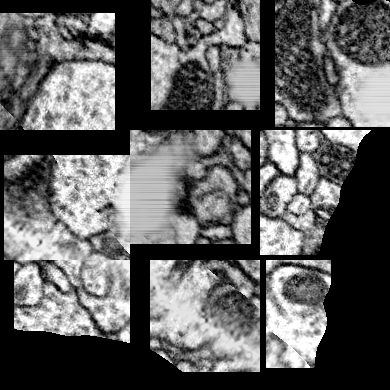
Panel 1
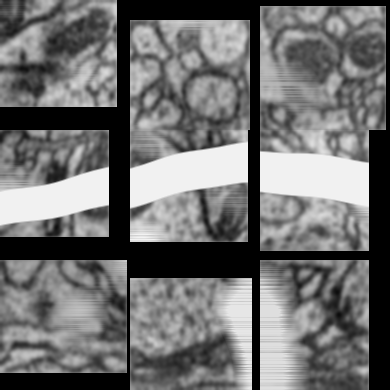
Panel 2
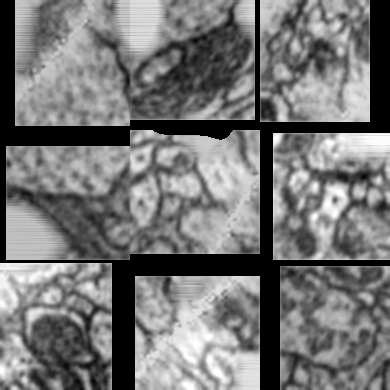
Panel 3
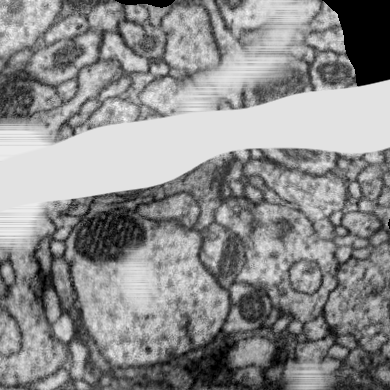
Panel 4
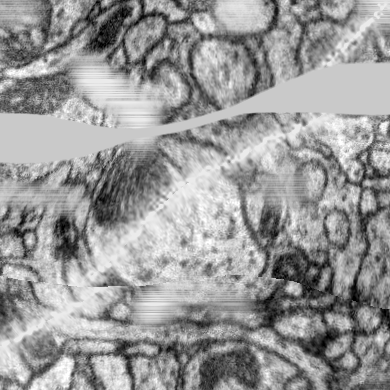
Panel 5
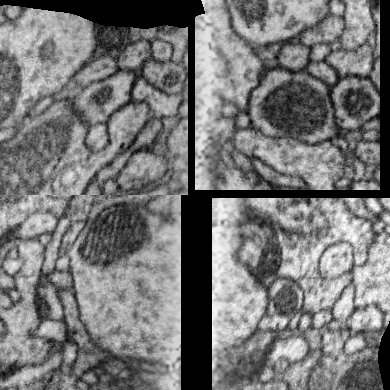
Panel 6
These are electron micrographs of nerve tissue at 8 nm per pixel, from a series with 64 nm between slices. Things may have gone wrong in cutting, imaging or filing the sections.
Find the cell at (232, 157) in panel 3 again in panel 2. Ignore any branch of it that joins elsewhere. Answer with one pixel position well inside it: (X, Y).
(223, 35)

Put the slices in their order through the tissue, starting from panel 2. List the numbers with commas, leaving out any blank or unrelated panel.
2, 5, 4, 6, 1, 3

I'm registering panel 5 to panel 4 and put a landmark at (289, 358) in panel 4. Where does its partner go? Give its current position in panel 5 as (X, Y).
(345, 351)

